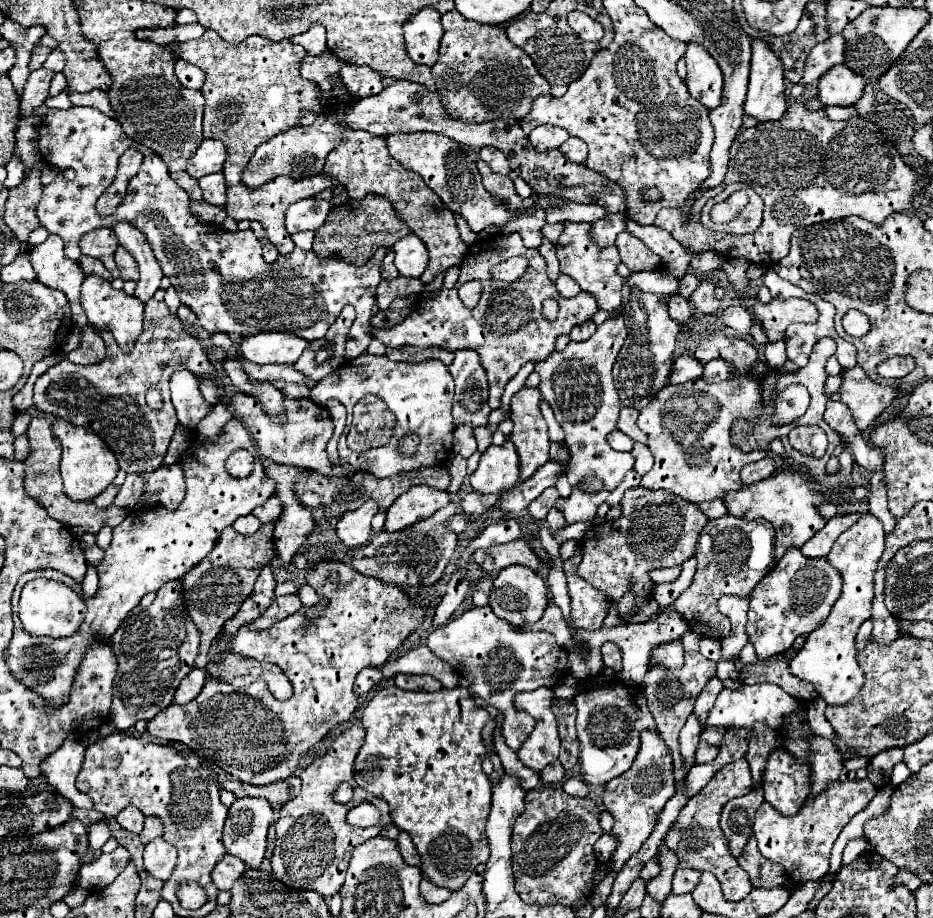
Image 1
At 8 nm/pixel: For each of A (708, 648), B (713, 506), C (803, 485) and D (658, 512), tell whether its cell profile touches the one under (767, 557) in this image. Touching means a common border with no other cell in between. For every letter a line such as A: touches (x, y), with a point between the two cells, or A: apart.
A: touches (710, 637)
B: touches (717, 517)
C: touches (756, 520)
D: touches (698, 537)

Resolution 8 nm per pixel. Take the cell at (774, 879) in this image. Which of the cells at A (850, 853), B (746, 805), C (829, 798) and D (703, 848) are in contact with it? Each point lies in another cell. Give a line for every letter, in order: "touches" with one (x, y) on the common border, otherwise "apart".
A: apart
B: touches (744, 847)
C: touches (768, 857)
D: touches (746, 872)

